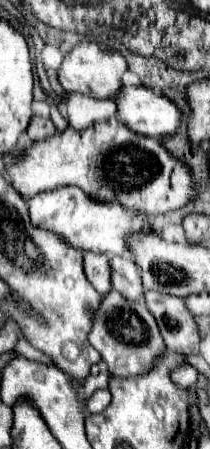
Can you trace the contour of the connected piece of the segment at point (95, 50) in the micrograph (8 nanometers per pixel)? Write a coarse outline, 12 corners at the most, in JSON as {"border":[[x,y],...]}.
{"border":[[80,42],[58,78],[66,92],[116,98],[122,52]]}

